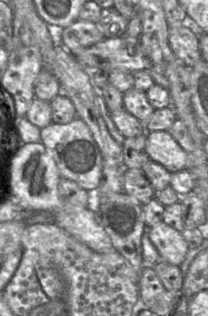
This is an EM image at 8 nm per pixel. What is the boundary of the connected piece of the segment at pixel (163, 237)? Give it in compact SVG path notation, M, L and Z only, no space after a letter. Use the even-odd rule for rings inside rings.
M163 222L147 227L147 233L156 247L161 261L180 266L189 247L181 232Z

